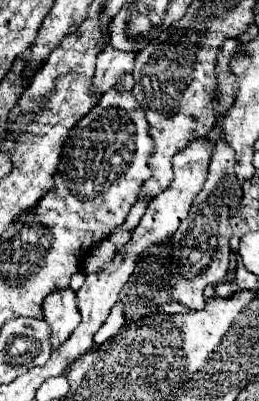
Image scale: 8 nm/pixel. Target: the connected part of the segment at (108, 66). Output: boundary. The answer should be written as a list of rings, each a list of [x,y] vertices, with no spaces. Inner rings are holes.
[[[109,45],[97,55],[97,69],[91,79],[91,95],[101,97],[109,89],[131,91],[133,89],[133,61],[135,53],[113,51]]]

